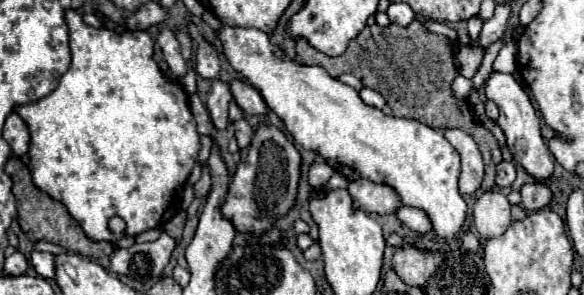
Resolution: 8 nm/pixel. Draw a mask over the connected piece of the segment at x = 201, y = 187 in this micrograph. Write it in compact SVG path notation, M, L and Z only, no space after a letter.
M202 163L202 177L194 183L194 193L196 197L204 197L212 187L212 175L210 175L210 167L206 163Z

